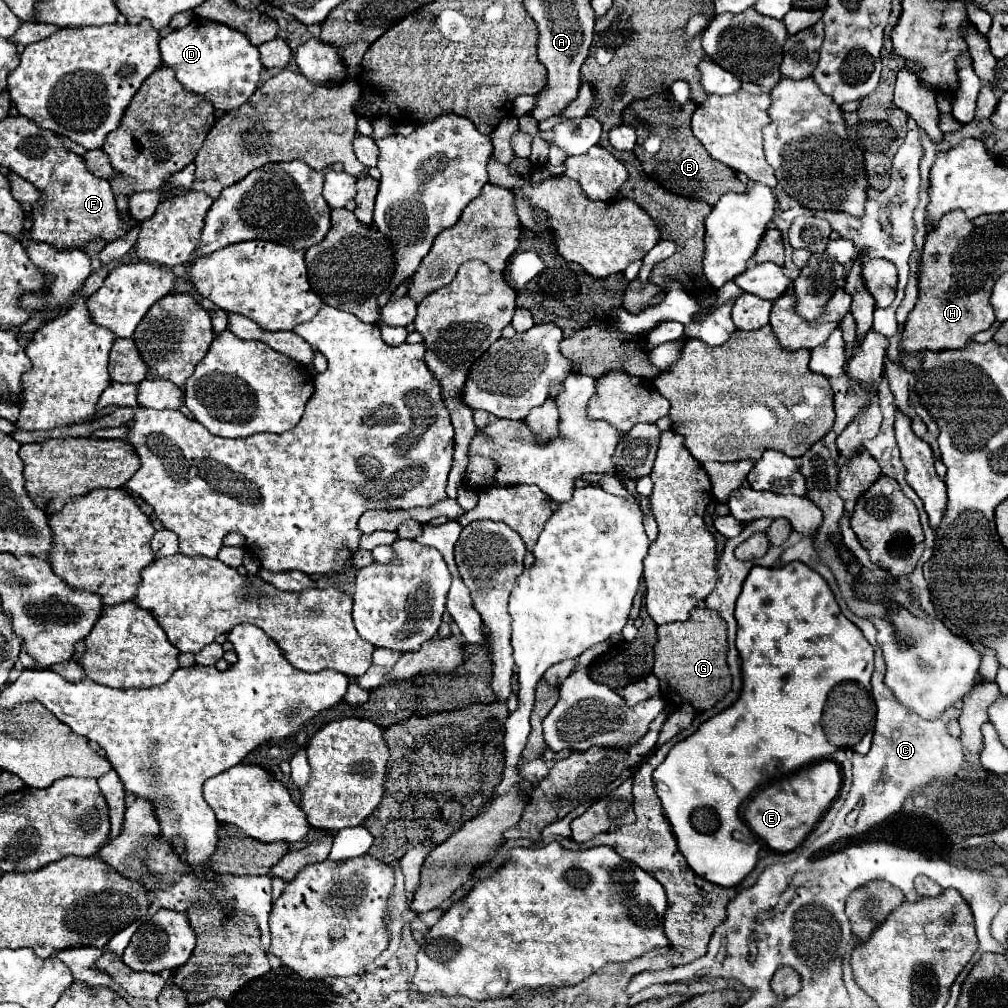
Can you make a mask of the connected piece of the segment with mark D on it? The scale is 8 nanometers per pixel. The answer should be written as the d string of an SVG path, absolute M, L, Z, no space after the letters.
M194 17L192 25L174 29L162 37L160 51L164 65L174 69L178 81L186 89L202 95L218 111L240 109L258 87L262 71L258 49L250 45L246 35L216 21Z

